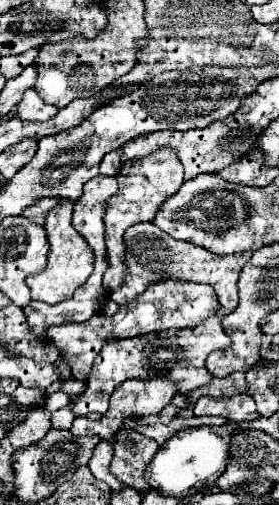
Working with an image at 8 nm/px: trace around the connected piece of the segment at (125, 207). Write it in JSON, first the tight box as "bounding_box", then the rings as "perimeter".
{"bounding_box":[103,148,183,292],"perimeter":[[[161,148],[155,154],[149,154],[139,160],[127,160],[119,174],[117,174],[119,190],[109,202],[105,204],[105,244],[107,244],[107,254],[109,254],[109,268],[103,276],[103,286],[107,292],[117,290],[123,280],[125,280],[125,244],[123,244],[123,232],[139,222],[149,222],[157,214],[161,202],[165,198],[173,196],[179,186],[183,184],[183,166],[179,164],[175,150],[171,148]]]}

